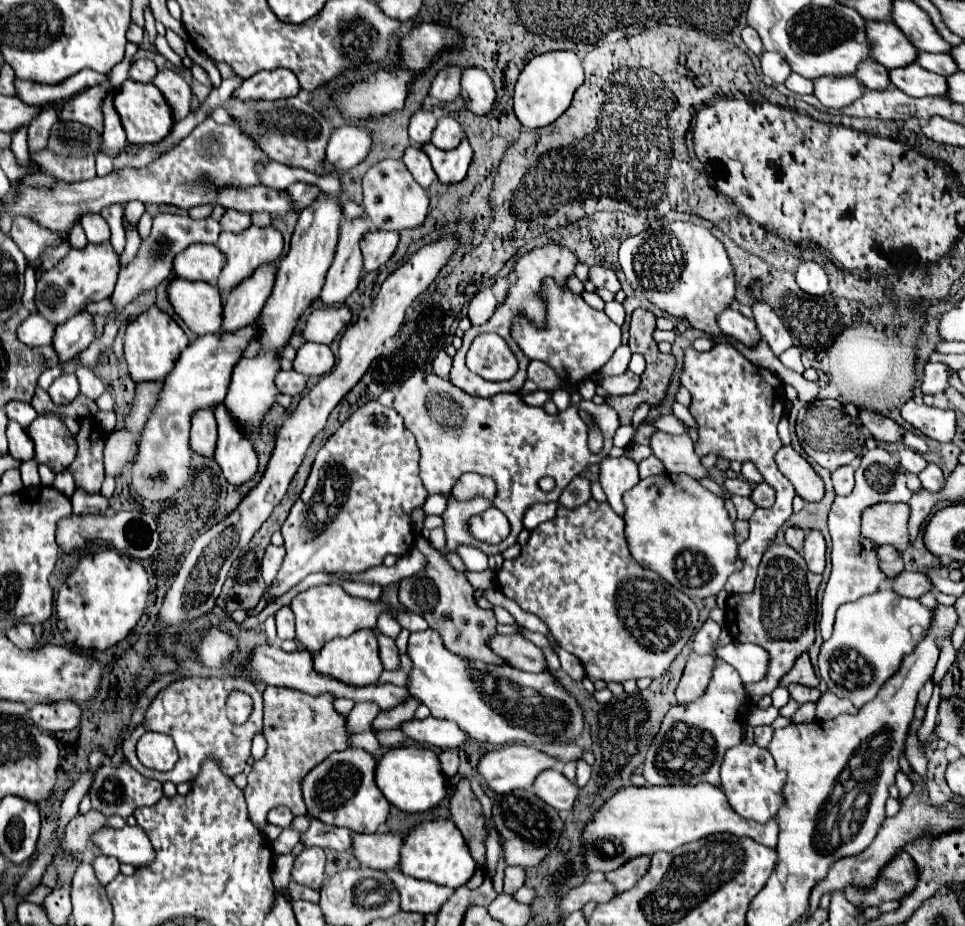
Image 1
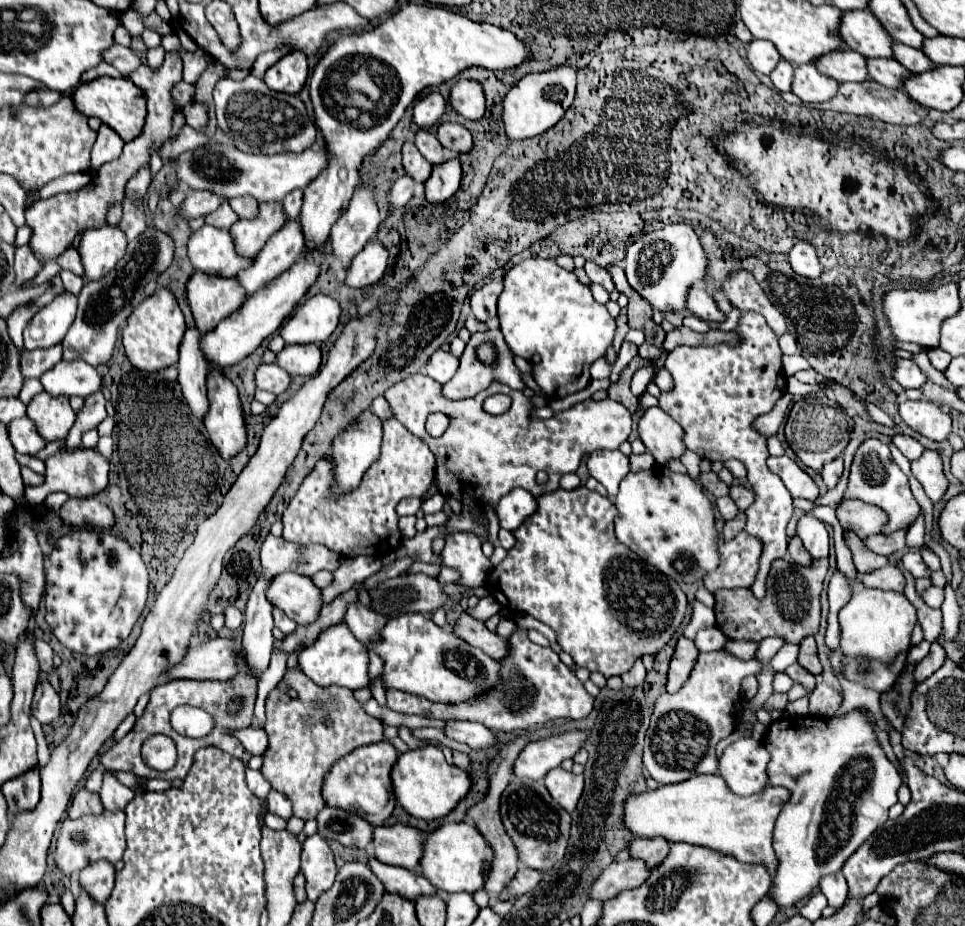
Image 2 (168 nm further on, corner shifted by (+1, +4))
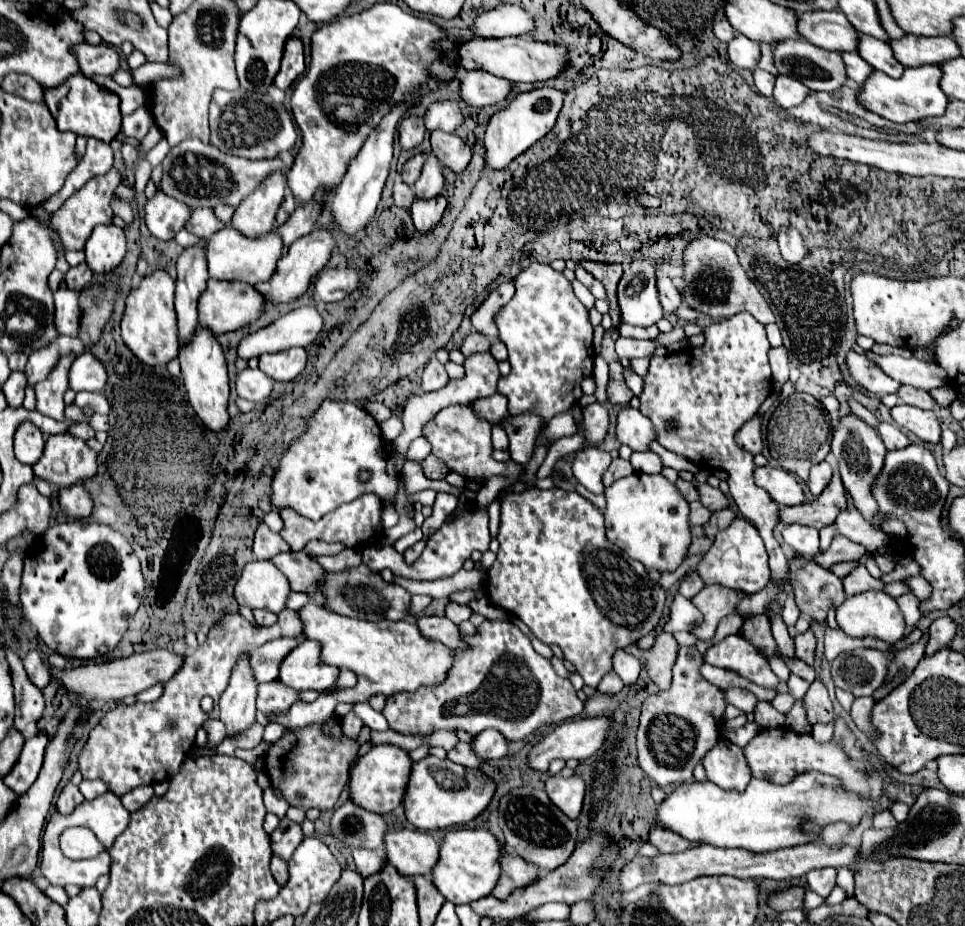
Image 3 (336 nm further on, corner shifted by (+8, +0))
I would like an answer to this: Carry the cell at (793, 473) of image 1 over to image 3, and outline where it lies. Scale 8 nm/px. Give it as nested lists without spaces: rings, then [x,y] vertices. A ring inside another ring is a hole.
[[[772,466],[756,468],[754,482],[756,486],[764,488],[770,494],[770,498],[780,506],[798,506],[800,502],[804,502],[804,492],[798,480],[786,470],[772,468]]]

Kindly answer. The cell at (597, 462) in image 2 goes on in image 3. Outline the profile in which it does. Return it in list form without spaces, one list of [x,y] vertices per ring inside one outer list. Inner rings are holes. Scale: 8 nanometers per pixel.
[[[590,446],[590,448],[582,448],[576,452],[574,462],[572,462],[572,472],[574,478],[592,494],[602,494],[604,486],[600,482],[600,476],[604,474],[604,470],[608,468],[608,464],[612,462],[610,454]]]

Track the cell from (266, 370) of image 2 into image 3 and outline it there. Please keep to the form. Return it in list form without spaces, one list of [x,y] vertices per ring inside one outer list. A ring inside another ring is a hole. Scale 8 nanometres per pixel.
[[[246,368],[236,376],[236,392],[240,398],[262,402],[270,396],[270,390],[272,390],[272,378],[262,374],[262,370],[258,368],[256,370]]]

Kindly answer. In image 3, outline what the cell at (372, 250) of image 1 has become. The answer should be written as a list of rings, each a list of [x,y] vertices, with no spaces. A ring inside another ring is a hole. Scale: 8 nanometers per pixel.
[[[332,268],[332,270],[322,270],[316,276],[316,286],[314,294],[322,302],[338,302],[346,298],[352,290],[358,288],[358,272],[352,268]]]

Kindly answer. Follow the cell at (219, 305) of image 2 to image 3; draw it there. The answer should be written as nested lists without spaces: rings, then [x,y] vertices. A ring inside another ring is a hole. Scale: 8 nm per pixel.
[[[210,278],[208,288],[204,290],[198,302],[198,322],[202,326],[208,326],[212,334],[222,334],[256,322],[262,310],[264,310],[264,298],[254,286],[248,286],[244,282],[220,282],[216,278]]]

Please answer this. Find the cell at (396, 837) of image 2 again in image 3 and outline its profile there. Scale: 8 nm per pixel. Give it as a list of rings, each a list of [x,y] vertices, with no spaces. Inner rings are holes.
[[[396,830],[386,834],[386,860],[404,876],[432,874],[438,862],[440,844],[420,830]]]

